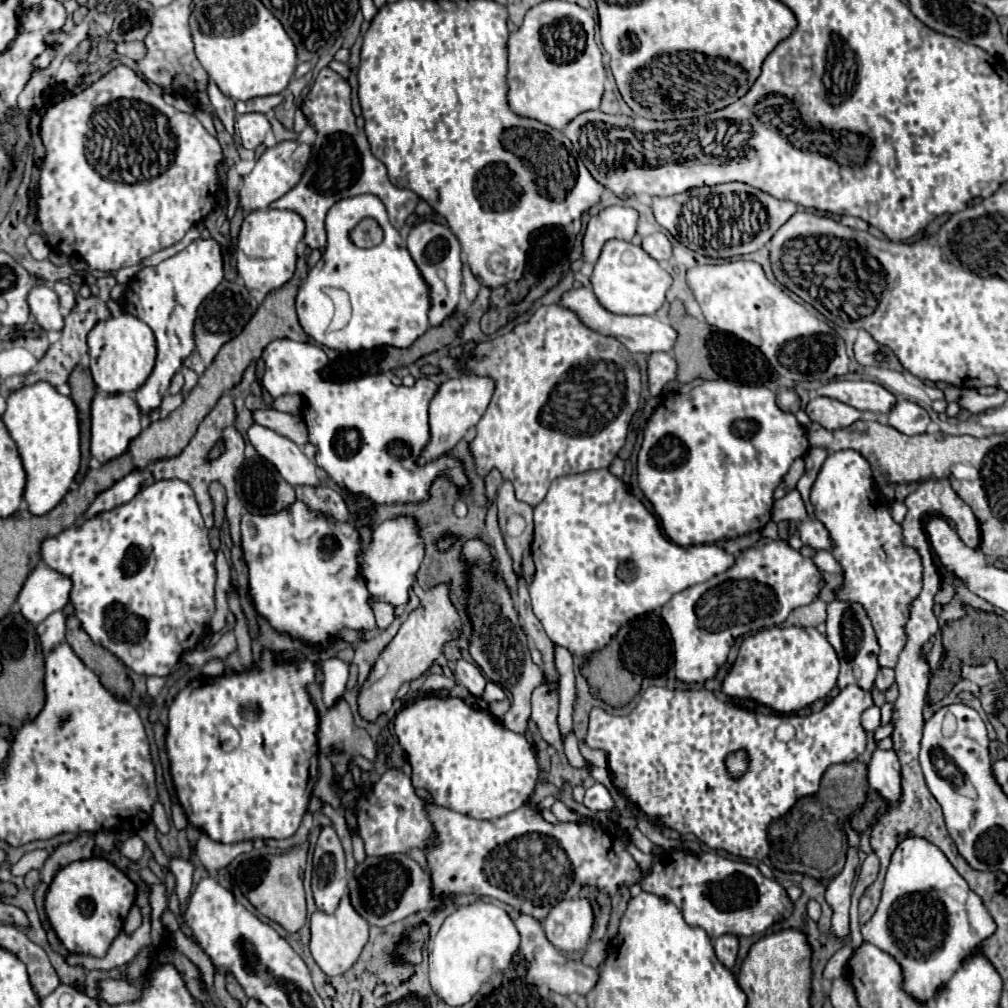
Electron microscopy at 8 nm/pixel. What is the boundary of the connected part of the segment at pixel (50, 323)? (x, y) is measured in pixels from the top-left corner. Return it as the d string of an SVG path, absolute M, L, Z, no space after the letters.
M34 285L32 291L28 293L28 305L32 317L42 329L60 331L64 327L64 317L60 313L58 297L48 285Z

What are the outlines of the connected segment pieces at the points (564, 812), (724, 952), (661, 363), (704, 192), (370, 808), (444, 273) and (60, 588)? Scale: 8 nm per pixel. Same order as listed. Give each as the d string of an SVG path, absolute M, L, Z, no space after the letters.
M556 801L554 805L552 805L552 813L560 819L560 821L572 821L572 823L578 823L578 821L582 821L574 811L570 811L566 805L562 805L560 801Z
M730 933L718 937L714 941L714 949L716 949L716 955L718 959L726 965L726 967L734 967L736 963L736 955L738 955L738 937L732 937Z
M652 353L648 359L648 385L650 393L656 397L668 381L676 379L678 363L670 353Z
M744 183L702 187L672 197L654 197L652 209L656 221L668 229L674 239L712 259L730 259L766 247L774 233L798 211L792 201L774 199Z
M388 769L372 787L370 795L358 805L358 835L364 841L364 851L368 857L386 857L392 853L410 853L412 849L426 849L436 841L436 829L428 819L428 809L424 799L414 791L412 779L400 769Z
M424 221L416 225L408 239L406 239L408 251L412 259L416 261L422 277L430 285L430 297L432 297L432 307L430 307L430 325L440 327L446 319L450 319L460 303L460 293L462 293L462 259L460 259L460 243L456 235L450 231L448 225L434 223L434 221Z
M38 565L28 575L18 595L20 613L32 625L38 625L50 613L64 609L64 605L70 599L70 589L72 589L70 577L64 577L62 573L56 573L54 569Z

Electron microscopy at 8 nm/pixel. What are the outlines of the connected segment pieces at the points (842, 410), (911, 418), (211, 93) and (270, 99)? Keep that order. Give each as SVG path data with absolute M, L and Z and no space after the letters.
M814 397L808 407L806 413L812 421L820 423L822 427L834 431L834 429L844 429L852 423L856 423L858 419L862 419L862 411L852 409L850 405L844 405L842 401L830 399L830 397Z
M898 401L888 413L888 417L890 417L890 425L906 435L924 433L926 425L930 423L928 413L912 401Z
M210 81L210 85L208 85L208 97L210 97L210 101L212 101L212 105L214 105L220 121L224 123L226 131L228 131L228 133L234 133L234 119L236 119L234 101L232 101L230 97L226 97L226 95L218 89L218 85L212 83L212 81Z
M268 95L268 97L256 97L250 99L250 111L258 111L258 113L268 113L270 109L274 109L276 105L280 105L282 95Z

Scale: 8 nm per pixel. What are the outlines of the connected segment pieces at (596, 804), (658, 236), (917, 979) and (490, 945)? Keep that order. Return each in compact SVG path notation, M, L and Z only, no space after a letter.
M594 783L590 789L586 789L584 805L590 811L612 811L614 809L614 799L602 783Z
M654 233L642 239L642 249L656 261L666 261L672 255L672 245L664 233Z
M914 837L896 847L888 865L880 905L872 919L862 925L862 937L896 959L902 967L902 989L924 1003L938 995L938 989L948 983L964 959L994 929L996 925L982 899L970 891L944 853L926 839Z
M494 903L460 905L446 917L430 945L430 983L434 993L452 1007L466 1005L484 983L504 971L520 947L520 935L510 915Z

